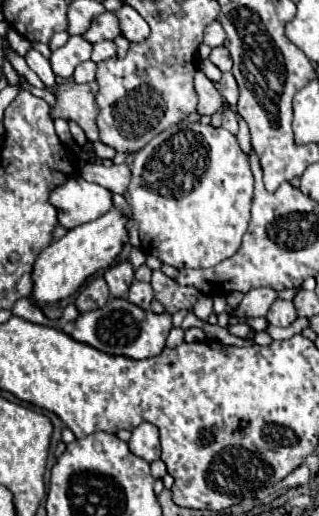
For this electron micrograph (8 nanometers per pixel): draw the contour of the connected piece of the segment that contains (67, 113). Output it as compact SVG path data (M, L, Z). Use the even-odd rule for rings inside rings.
M74 81L58 85L58 95L56 95L56 107L50 111L52 117L62 117L62 119L72 119L76 121L88 139L98 141L98 127L96 127L96 117L98 117L98 105L94 101L98 93L98 83L90 85L78 85Z

